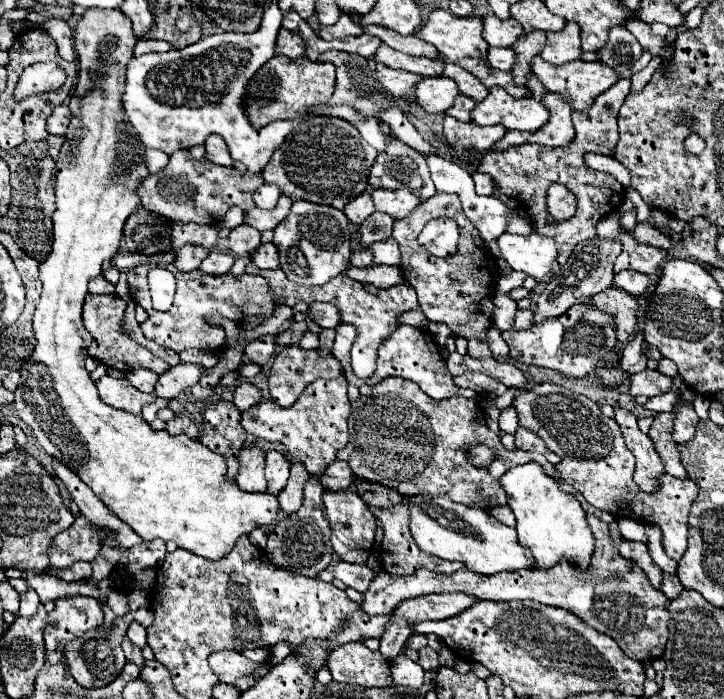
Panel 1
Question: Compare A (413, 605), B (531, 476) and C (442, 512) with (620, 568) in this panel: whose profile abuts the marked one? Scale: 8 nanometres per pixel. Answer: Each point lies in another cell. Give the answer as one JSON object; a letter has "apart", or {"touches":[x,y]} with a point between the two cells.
{"A":{"touches":[434,593]},"B":{"touches":[569,561]},"C":{"touches":[497,572]}}

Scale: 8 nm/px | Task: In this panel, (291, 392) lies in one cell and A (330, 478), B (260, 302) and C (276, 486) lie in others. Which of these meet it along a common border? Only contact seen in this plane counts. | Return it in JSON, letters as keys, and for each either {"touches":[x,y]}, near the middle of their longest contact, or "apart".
{"A":"apart","B":"apart","C":"apart"}

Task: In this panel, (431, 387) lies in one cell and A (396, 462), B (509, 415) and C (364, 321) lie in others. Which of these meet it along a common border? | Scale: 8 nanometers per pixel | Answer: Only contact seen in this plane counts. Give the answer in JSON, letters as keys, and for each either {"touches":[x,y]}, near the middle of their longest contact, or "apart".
{"A":{"touches":[422,390]},"B":"apart","C":{"touches":[377,352]}}

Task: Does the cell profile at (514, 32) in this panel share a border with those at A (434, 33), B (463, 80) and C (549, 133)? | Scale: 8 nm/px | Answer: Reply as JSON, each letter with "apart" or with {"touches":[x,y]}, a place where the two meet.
{"A":{"touches":[482,31]},"B":"apart","C":"apart"}

